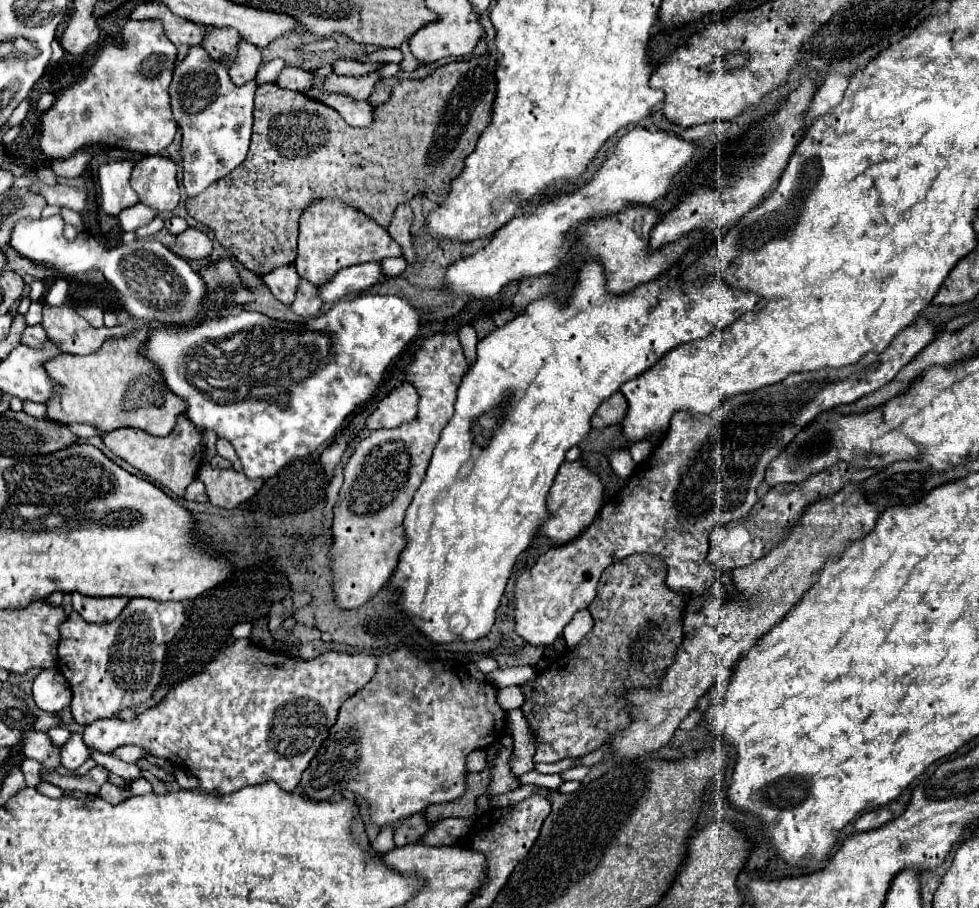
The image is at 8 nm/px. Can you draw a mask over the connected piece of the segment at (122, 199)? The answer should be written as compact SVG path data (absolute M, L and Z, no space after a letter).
M131 160L107 162L99 168L101 204L109 216L117 216L121 210L139 202L137 192L129 184L131 170L133 170Z

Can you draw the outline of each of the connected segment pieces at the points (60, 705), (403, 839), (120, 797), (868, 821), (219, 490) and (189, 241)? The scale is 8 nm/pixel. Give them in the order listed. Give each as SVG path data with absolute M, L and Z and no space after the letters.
M57 668L43 670L33 682L33 700L37 708L49 712L61 712L69 708L71 688Z
M413 814L407 820L401 822L395 830L395 846L405 846L411 842L419 842L427 832L431 830L431 824L427 822L425 814Z
M106 782L103 784L103 786L101 786L98 795L113 805L117 805L120 802L133 796L130 788L126 789L125 796L125 790L123 788L115 786L109 782Z
M875 808L875 810L865 812L865 814L855 822L855 828L857 828L857 832L875 830L875 828L887 824L891 818L893 818L891 810L887 810L887 808Z
M209 464L201 468L199 478L207 488L209 502L221 508L235 508L247 502L263 484L263 480L251 480L243 472L235 472L233 468L215 470Z
M187 228L181 232L175 240L175 246L171 248L175 254L187 258L187 260L199 260L199 258L209 258L211 254L211 240L205 232Z

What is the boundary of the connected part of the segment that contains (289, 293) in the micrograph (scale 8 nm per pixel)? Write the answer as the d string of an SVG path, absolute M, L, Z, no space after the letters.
M293 264L273 270L271 274L263 276L263 280L265 280L265 284L269 286L269 290L275 294L275 298L279 302L283 302L285 306L291 306L291 302L295 300L299 282L301 282L301 278L295 272L295 266Z

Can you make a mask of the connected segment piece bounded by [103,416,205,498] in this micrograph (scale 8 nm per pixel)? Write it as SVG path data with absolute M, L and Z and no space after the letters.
M187 416L179 418L177 428L169 436L157 437L136 428L120 428L105 434L103 442L115 456L123 458L127 464L143 472L149 480L169 488L179 498L183 498L185 488L197 478L205 454L203 434L195 428L195 424Z

